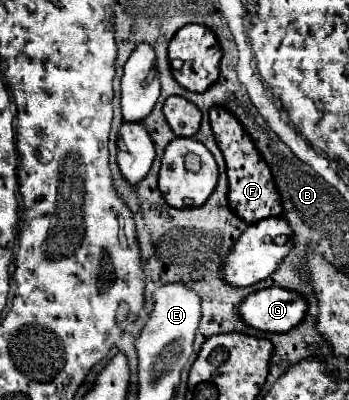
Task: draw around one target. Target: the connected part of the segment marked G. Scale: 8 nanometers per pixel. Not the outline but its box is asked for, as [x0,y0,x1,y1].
[240,286,308,332]

